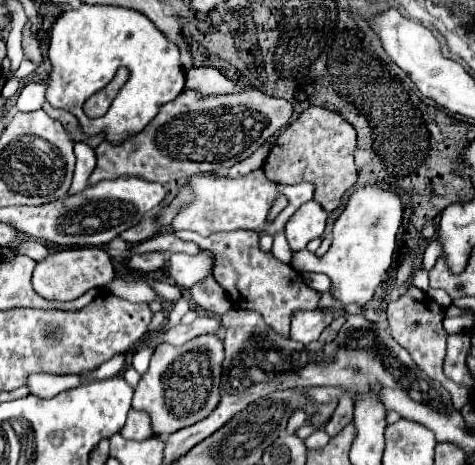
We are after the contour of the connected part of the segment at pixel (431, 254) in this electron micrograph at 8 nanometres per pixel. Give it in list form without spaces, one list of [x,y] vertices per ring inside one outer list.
[[[431,242],[431,244],[427,246],[425,254],[423,254],[423,270],[431,272],[431,268],[433,268],[435,262],[437,262],[437,258],[439,258],[439,246],[437,246],[437,242]]]

